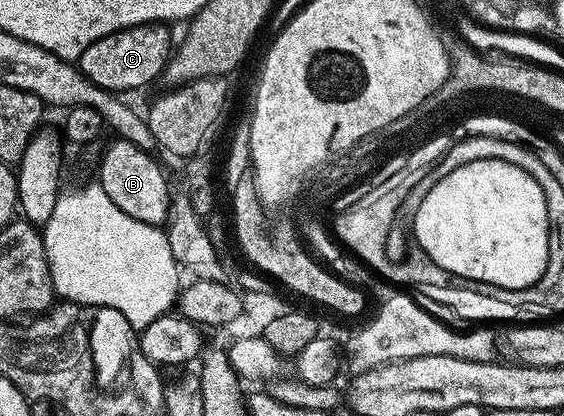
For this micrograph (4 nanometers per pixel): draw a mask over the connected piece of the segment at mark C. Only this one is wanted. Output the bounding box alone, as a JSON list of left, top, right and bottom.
[77,24,171,94]

